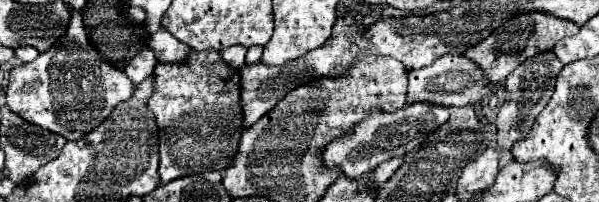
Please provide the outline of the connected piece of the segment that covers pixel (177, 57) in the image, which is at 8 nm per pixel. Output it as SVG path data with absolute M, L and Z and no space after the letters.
M165 30L151 34L147 46L155 52L155 58L161 64L183 64L187 62L191 52L189 46L183 46L183 42L179 42L173 34L167 34Z

